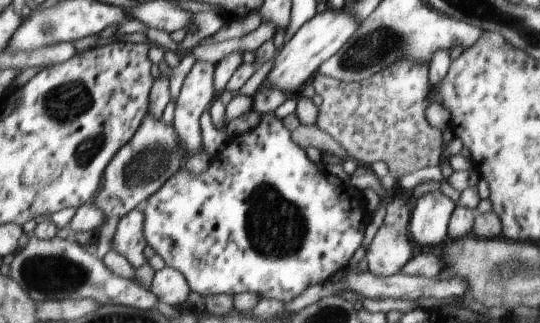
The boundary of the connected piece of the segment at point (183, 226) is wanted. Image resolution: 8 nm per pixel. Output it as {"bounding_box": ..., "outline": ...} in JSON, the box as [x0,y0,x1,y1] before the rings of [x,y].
{"bounding_box":[143,112,365,303],"outline":[[[273,112],[259,113],[259,115],[260,121],[254,129],[241,132],[239,135],[226,136],[226,144],[211,157],[210,164],[204,172],[190,174],[187,170],[182,170],[173,174],[167,183],[163,184],[155,194],[149,196],[147,205],[143,208],[143,236],[145,236],[147,246],[163,259],[164,266],[181,272],[190,290],[203,297],[221,294],[233,296],[249,292],[249,294],[255,294],[258,299],[271,298],[271,300],[282,303],[289,302],[293,300],[293,296],[299,296],[301,292],[304,292],[305,288],[319,284],[319,282],[326,282],[327,278],[333,276],[333,272],[343,268],[363,238],[363,230],[365,230],[363,214],[365,212],[363,212],[363,200],[359,196],[359,190],[349,182],[343,184],[327,182],[325,174],[313,162],[309,162],[305,152],[291,141],[290,131],[279,122]]]}

